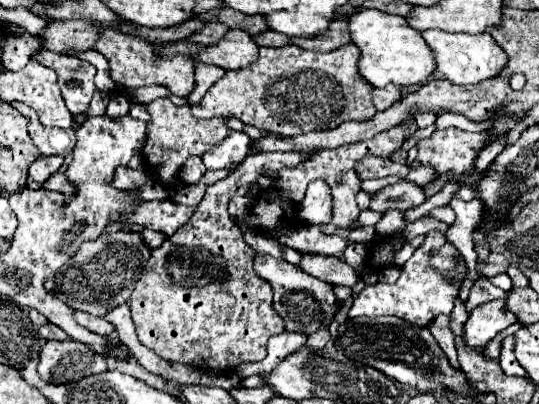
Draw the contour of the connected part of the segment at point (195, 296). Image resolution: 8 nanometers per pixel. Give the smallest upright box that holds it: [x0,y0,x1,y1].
[128,151,312,373]

